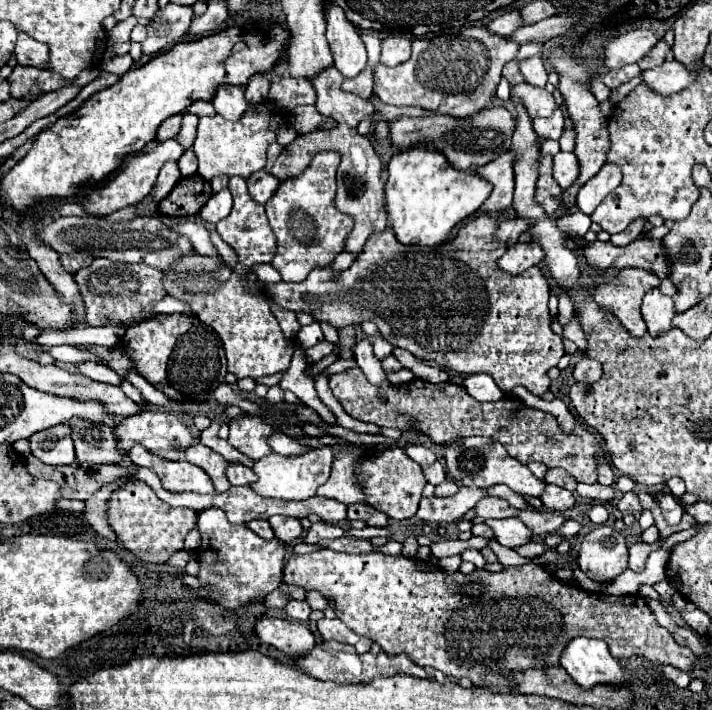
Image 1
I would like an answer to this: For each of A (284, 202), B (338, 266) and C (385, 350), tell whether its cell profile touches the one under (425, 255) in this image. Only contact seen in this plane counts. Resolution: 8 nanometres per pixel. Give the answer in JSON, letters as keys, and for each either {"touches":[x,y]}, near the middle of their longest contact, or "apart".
{"A":{"touches":[307,275]},"B":{"touches":[342,271]},"C":{"touches":[386,340]}}

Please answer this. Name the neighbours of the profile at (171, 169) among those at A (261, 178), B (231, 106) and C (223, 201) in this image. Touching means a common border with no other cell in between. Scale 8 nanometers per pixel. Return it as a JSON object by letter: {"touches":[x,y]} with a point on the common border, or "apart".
{"A":"apart","B":"apart","C":"apart"}

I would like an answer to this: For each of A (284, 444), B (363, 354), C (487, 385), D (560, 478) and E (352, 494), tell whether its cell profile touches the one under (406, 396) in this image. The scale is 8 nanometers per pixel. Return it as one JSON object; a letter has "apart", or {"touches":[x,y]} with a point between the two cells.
{"A":"apart","B":{"touches":[367,379]},"C":{"touches":[477,399]},"D":{"touches":[567,472]},"E":"apart"}

